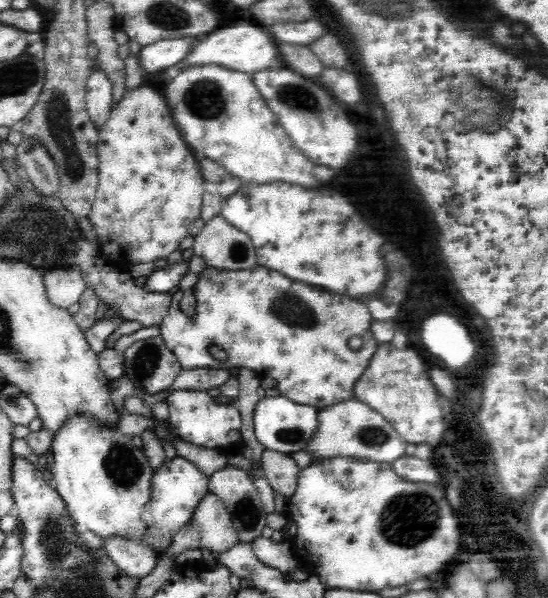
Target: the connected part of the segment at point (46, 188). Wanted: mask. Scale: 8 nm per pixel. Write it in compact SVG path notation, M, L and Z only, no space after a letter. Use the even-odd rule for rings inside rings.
M23 138L16 146L20 166L27 172L29 180L42 193L42 196L57 196L59 192L59 175L57 167L51 161L49 153L35 139Z

